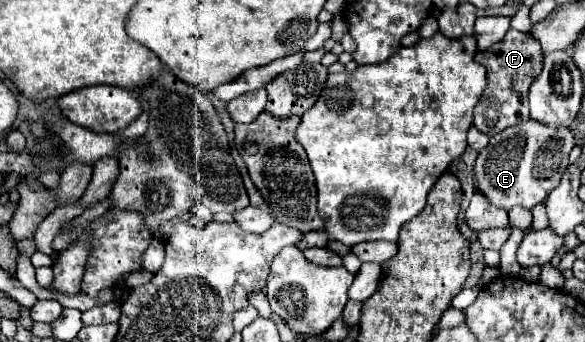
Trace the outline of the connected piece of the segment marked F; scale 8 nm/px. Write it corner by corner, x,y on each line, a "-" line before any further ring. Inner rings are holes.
510,29
498,45
492,45
486,51
478,51
474,61
486,67
488,79
488,85
482,91
480,101
474,109
474,127
486,135
492,135
500,133
510,125
516,125
518,121
530,119
526,109
528,87
534,77
542,71
542,49
538,49
538,43
528,33

